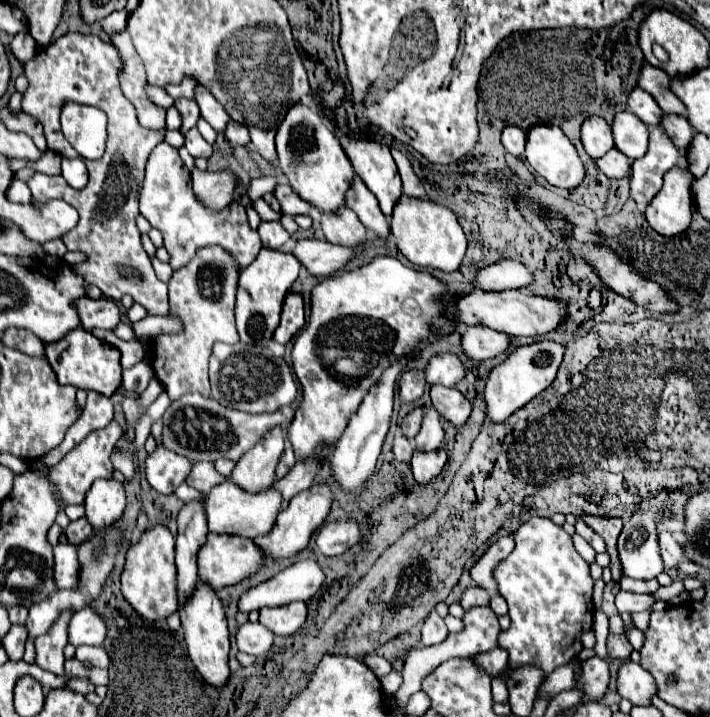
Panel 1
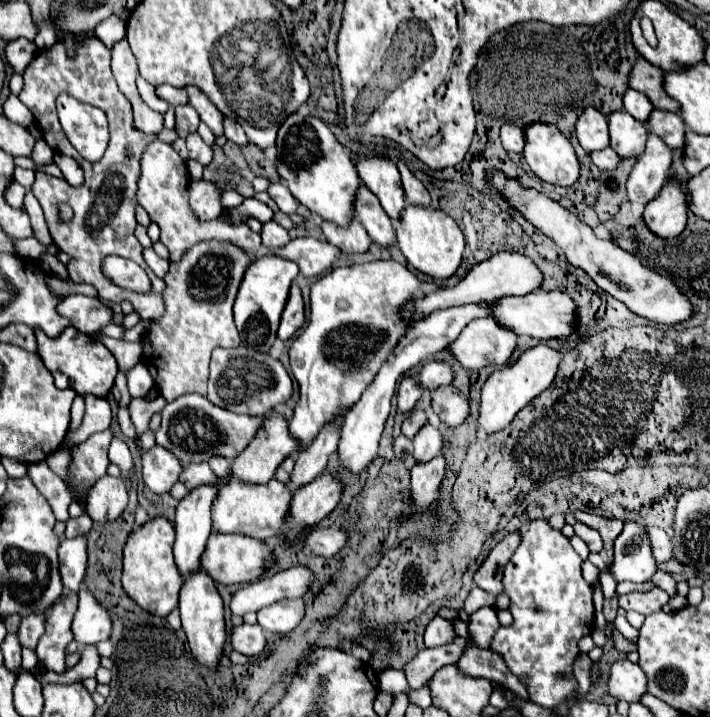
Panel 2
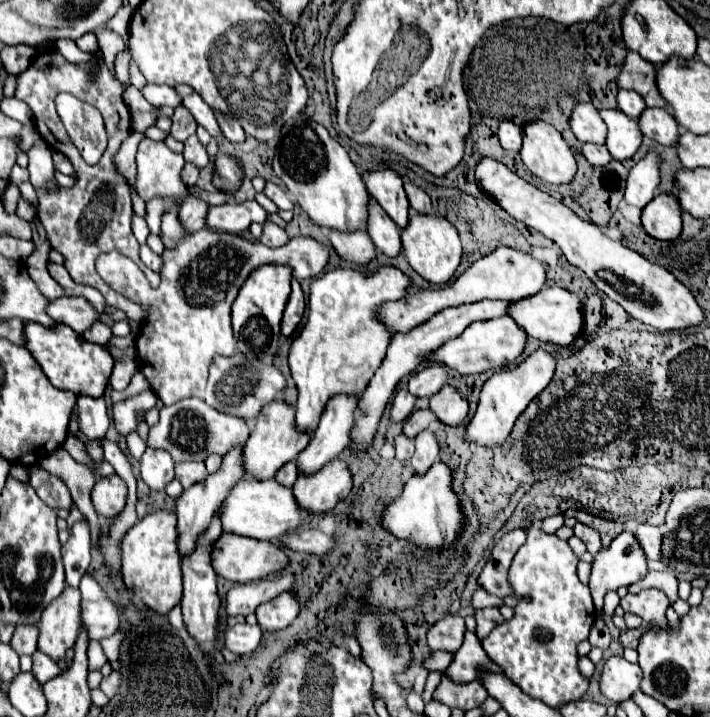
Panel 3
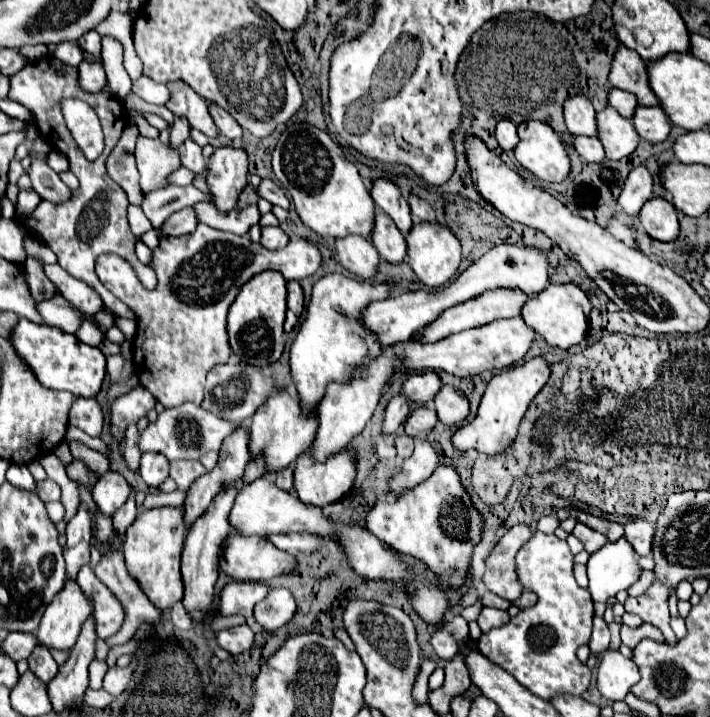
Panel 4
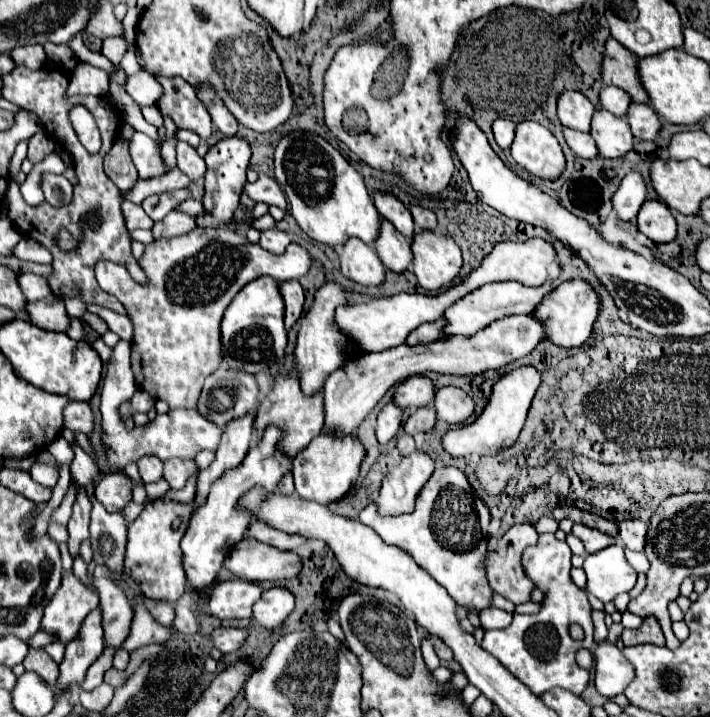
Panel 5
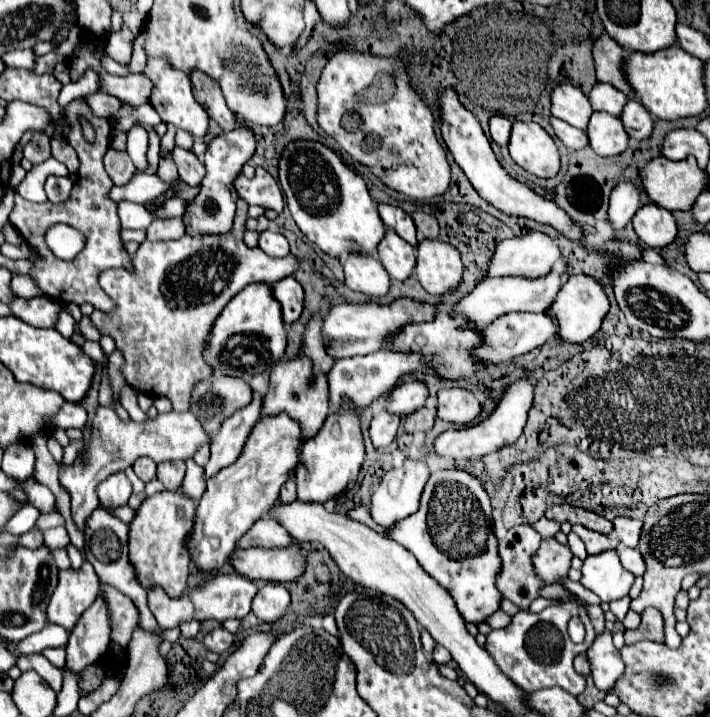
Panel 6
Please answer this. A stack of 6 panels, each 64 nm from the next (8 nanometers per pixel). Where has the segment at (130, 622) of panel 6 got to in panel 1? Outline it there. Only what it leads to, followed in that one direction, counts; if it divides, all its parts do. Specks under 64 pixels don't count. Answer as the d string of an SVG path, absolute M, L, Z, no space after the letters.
M84 610L84 612L74 612L68 624L68 642L72 646L102 646L106 638L106 626L102 622L102 618L92 610Z

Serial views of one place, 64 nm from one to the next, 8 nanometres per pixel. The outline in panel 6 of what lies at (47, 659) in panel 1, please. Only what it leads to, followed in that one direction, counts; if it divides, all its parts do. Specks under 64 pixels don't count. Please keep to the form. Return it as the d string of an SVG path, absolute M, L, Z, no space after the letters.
M84 562L80 570L60 570L58 588L48 604L48 624L58 624L66 632L72 632L80 616L94 604L100 594L100 578L92 570L90 562Z

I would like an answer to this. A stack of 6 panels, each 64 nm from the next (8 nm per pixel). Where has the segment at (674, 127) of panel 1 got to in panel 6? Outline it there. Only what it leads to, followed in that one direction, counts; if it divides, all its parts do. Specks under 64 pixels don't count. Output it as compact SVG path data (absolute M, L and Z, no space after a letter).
M628 100L624 106L624 112L620 114L620 120L624 128L628 130L628 136L634 140L648 140L654 130L654 120L652 114L640 106L638 100Z

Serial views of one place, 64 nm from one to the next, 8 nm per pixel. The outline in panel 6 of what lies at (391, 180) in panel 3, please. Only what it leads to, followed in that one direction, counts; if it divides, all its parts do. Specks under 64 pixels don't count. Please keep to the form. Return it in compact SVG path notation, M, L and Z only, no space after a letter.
M378 204L378 212L386 226L394 228L406 242L416 246L416 228L414 228L410 214L406 214L402 208L390 206L390 204Z

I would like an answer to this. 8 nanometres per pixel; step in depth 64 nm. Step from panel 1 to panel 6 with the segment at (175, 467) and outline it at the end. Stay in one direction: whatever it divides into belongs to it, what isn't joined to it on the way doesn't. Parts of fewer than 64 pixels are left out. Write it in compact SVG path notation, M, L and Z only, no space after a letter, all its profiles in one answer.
M140 458L134 464L134 472L142 482L150 482L156 478L156 462L150 458Z

